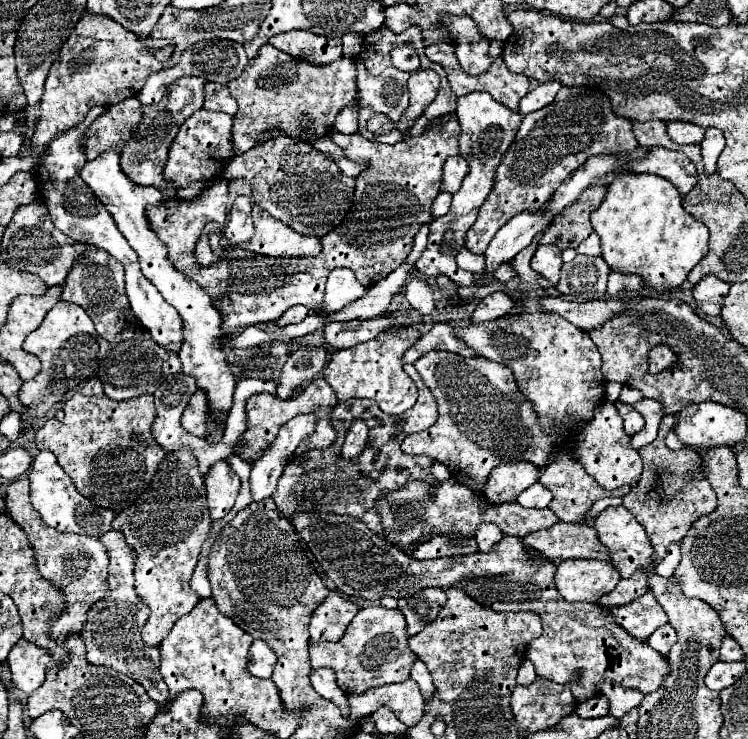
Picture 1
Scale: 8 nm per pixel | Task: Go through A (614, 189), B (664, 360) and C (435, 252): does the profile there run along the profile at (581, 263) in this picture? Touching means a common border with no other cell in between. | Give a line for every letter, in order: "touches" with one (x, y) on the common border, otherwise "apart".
A: touches (606, 262)
B: apart
C: apart

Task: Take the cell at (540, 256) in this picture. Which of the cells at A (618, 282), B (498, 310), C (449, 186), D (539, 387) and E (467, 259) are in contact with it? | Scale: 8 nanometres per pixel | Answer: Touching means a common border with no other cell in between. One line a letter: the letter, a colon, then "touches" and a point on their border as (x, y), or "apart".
A: apart
B: apart
C: apart
D: touches (530, 262)
E: apart

